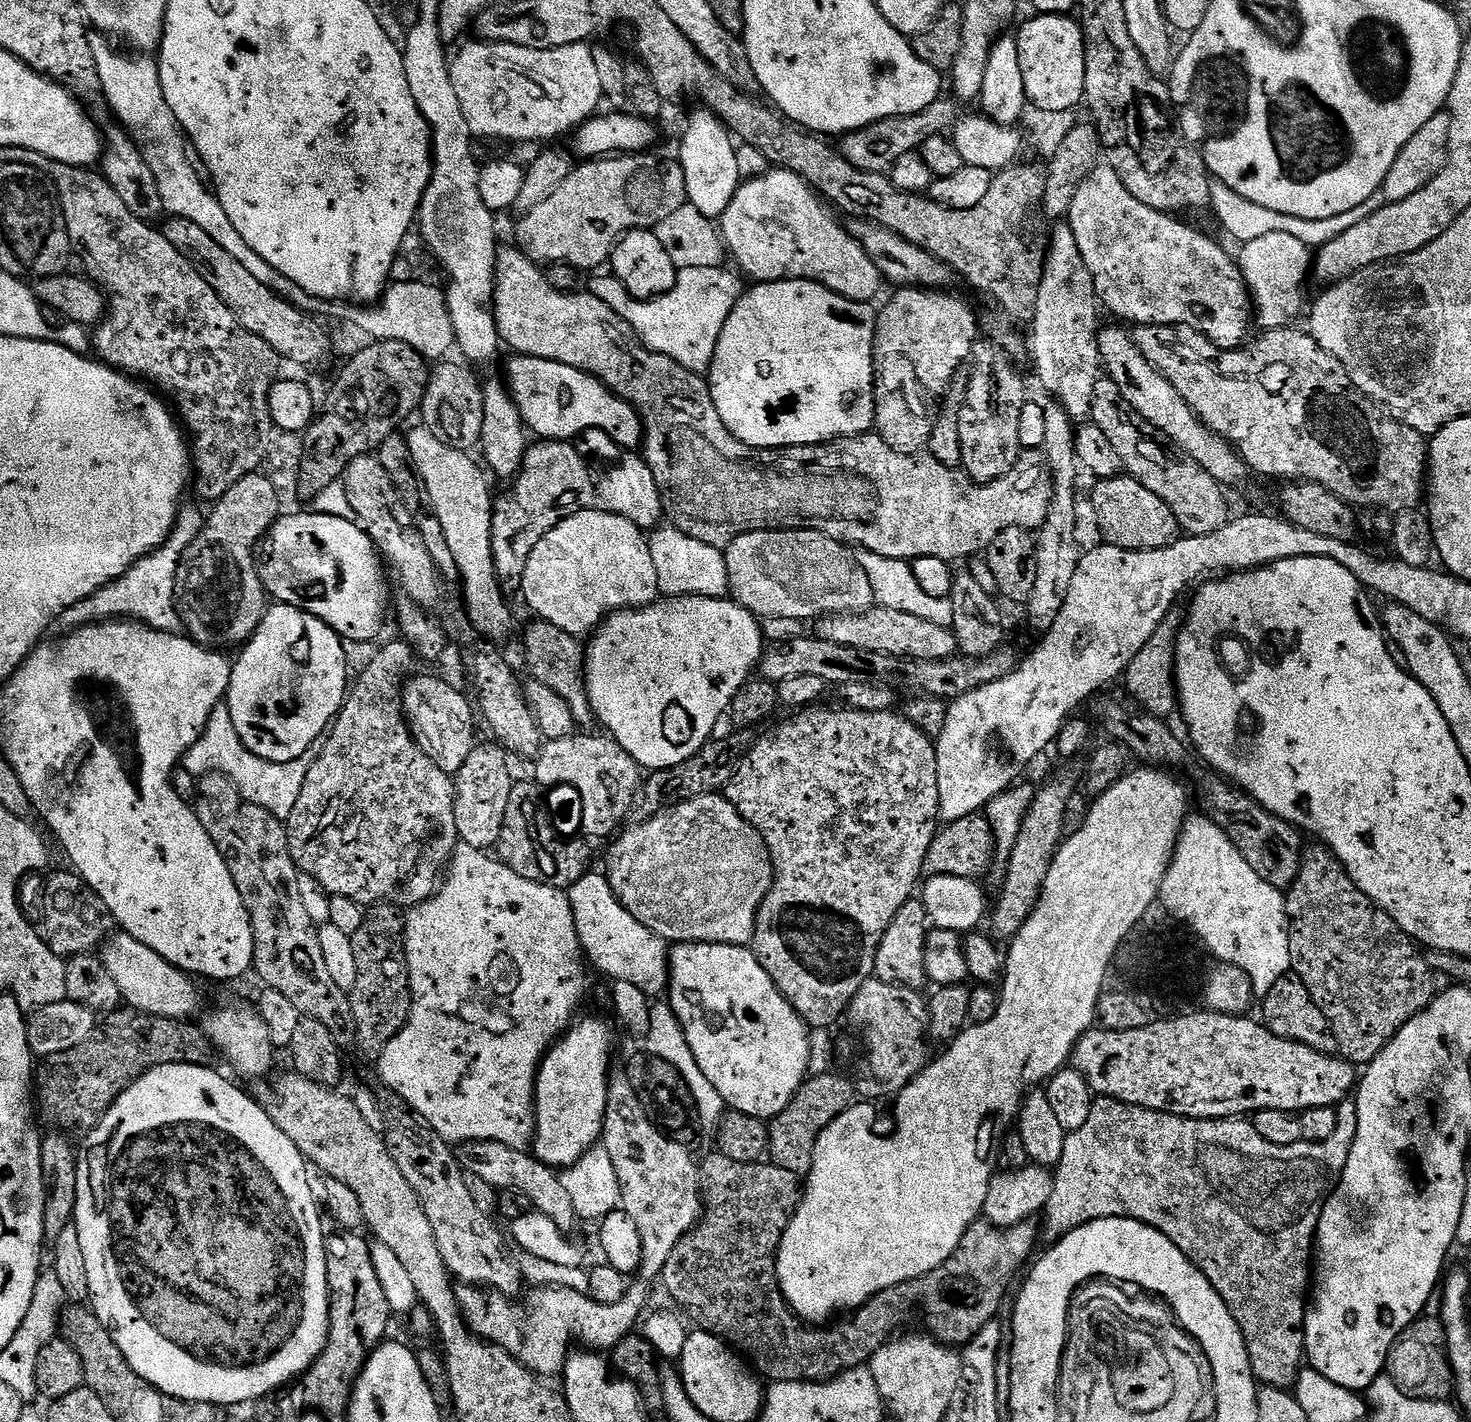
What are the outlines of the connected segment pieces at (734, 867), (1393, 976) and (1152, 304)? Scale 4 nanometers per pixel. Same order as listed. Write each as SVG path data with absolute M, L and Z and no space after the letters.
M715 794L694 798L690 801L682 801L670 808L663 809L651 818L640 820L641 824L636 824L633 828L625 827L611 841L612 849L608 852L608 869L606 875L612 887L612 892L618 898L618 902L642 922L654 934L658 934L665 942L678 944L738 944L741 946L751 945L754 926L756 925L756 915L766 898L766 894L772 888L772 859L768 853L768 847L764 844L764 839L734 810L734 806L728 801L727 795Z
M1305 847L1300 858L1300 869L1294 882L1286 889L1286 914L1290 938L1291 971L1310 990L1310 998L1326 1014L1326 1022L1334 1030L1336 1052L1357 1066L1367 1066L1418 1013L1434 999L1434 973L1424 961L1421 949L1403 930L1350 878L1340 865L1340 859L1327 848Z
M1097 166L1078 186L1066 224L1074 234L1086 270L1090 270L1097 301L1103 307L1105 304L1112 308L1114 315L1133 320L1132 324L1136 326L1185 324L1221 349L1239 348L1249 339L1250 297L1237 261L1233 257L1231 260L1210 237L1199 236L1190 225L1180 220L1183 219L1138 202L1138 198L1122 186L1122 178L1118 178L1112 168Z

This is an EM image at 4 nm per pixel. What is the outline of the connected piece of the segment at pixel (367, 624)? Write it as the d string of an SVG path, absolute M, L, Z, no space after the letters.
M315 510L296 512L293 516L281 515L262 541L262 551L258 556L258 567L260 569L260 581L264 583L264 590L273 601L289 604L295 608L301 608L304 612L309 612L314 618L326 622L326 626L330 626L336 631L337 636L345 641L372 640L379 634L380 623L384 620L384 572L386 576L386 568L377 553L376 547L372 544L372 539L360 529L360 525L356 523L355 519L343 520L342 518L334 518Z

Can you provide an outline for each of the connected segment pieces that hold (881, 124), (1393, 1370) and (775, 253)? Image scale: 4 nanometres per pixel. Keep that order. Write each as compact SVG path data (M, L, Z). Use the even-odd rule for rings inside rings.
M933 99L932 103L926 104L921 112L915 112L913 116L891 116L865 128L843 133L838 140L839 155L858 170L887 173L894 162L902 158L902 154L917 151L927 140L945 135L956 125L962 115L961 105L955 99L944 99Z
M1439 1319L1415 1320L1396 1339L1388 1355L1386 1375L1393 1380L1402 1394L1412 1399L1448 1400L1454 1392L1452 1366L1448 1362L1448 1339L1444 1337L1444 1326Z
M772 168L763 176L741 183L730 206L726 206L726 210L719 216L718 227L724 238L725 249L730 253L731 259L732 256L736 259L735 267L745 277L753 276L753 281L813 280L815 284L826 286L847 300L875 301L875 296L880 292L880 284L882 285L880 271L874 262L870 262L860 241L831 214L833 215L822 203L821 197L802 178L798 178L798 174L787 172L785 168Z

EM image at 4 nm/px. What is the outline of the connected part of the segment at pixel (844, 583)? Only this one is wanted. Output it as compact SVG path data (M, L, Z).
M803 528L747 532L734 537L723 549L723 554L731 599L757 618L769 616L772 620L812 622L822 616L833 616L839 612L867 612L873 607L872 587L853 553L841 541L830 538L825 532Z

